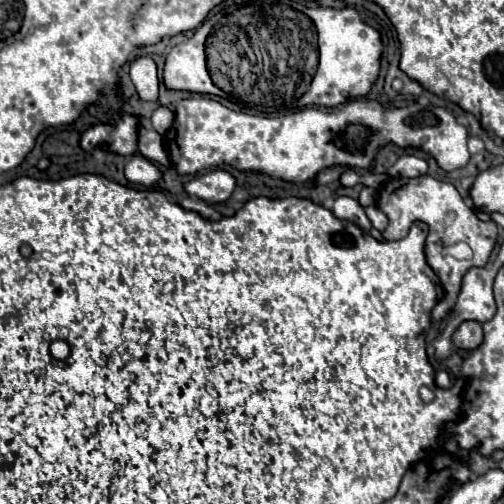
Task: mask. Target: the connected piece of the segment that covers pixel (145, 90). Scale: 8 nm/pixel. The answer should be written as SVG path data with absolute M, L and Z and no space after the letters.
M139 57L131 63L131 81L143 101L157 101L159 99L159 75L157 65L151 57Z

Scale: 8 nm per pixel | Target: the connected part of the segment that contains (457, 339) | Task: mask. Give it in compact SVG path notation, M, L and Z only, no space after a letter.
M467 321L463 323L455 333L453 333L453 345L457 349L465 349L465 351L473 351L483 343L483 329L481 323L475 321Z

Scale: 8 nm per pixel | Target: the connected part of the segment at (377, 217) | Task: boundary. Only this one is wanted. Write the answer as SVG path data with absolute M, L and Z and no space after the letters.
M365 207L365 213L371 219L371 223L373 223L375 229L383 231L387 227L387 215L381 209L377 209L377 207Z

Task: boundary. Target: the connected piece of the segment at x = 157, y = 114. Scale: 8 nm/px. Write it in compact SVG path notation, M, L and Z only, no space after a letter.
M157 107L155 111L153 111L153 115L151 115L151 121L153 121L153 127L155 127L155 131L157 133L167 133L169 129L171 129L171 125L173 125L173 121L175 121L175 113L171 111L171 109L167 109L167 107Z

